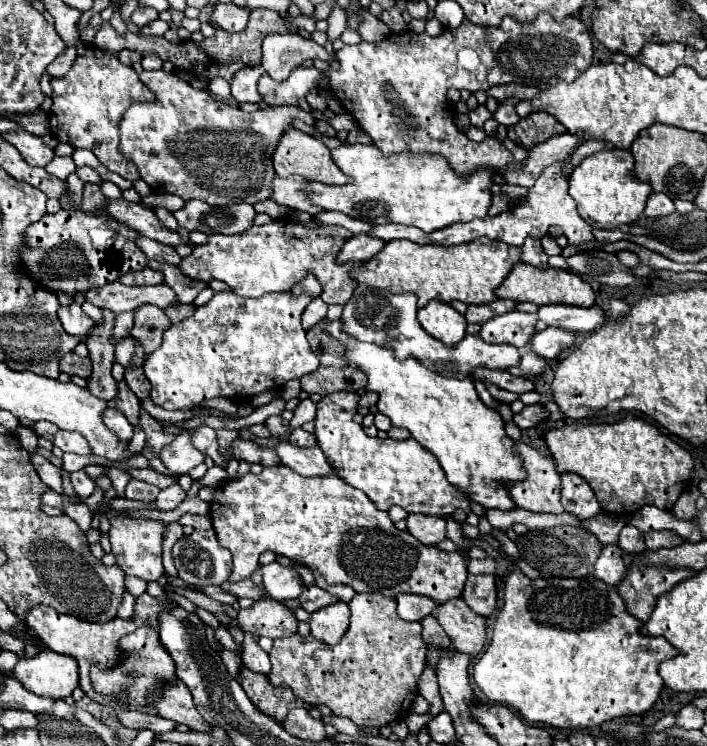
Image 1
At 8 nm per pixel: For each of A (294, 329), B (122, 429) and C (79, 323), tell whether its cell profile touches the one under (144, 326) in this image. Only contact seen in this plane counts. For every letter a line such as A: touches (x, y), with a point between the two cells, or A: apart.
A: touches (161, 342)
B: apart
C: apart

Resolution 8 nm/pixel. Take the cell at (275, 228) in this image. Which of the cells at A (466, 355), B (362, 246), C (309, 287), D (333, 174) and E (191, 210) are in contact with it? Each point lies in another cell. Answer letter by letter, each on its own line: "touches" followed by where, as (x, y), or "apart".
A: touches (352, 294)
B: touches (341, 250)
C: touches (306, 277)
D: apart
E: touches (230, 234)

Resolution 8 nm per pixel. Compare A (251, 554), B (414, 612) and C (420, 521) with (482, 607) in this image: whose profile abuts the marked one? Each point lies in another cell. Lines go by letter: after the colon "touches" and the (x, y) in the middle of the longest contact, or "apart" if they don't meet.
A: touches (464, 585)
B: apart
C: apart

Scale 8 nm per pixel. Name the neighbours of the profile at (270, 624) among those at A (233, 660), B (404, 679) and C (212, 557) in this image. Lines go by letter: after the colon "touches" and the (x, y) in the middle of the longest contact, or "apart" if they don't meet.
A: apart
B: touches (285, 637)
C: apart

